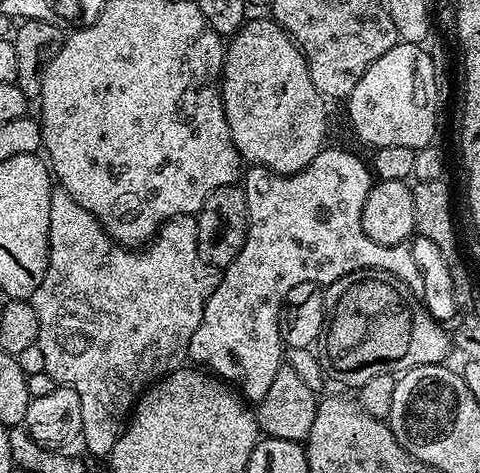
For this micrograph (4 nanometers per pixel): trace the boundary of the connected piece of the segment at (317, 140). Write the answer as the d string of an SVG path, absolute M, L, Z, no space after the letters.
M252 17L226 43L223 56L221 93L225 120L233 136L240 159L251 166L263 166L274 174L296 174L303 170L325 148L327 138L327 110L322 94L313 88L307 61L295 41L275 22L274 18Z

